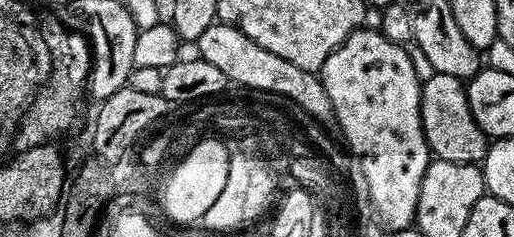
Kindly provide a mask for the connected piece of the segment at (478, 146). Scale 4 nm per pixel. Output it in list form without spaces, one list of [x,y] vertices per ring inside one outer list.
[[[436,73],[430,76],[430,79],[426,78],[421,84],[421,124],[430,152],[443,161],[480,164],[485,154],[489,152],[490,140],[483,133],[483,129],[479,129],[475,117],[471,117],[471,105],[467,105],[467,93],[465,92],[466,84],[455,77]]]

